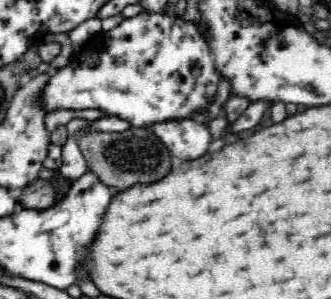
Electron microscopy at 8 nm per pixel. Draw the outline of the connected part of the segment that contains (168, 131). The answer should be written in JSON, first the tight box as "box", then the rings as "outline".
{"box":[150,118,209,161],"outline":[[[200,118],[157,123],[150,129],[179,161],[193,161],[209,153],[209,127],[205,128]]]}

